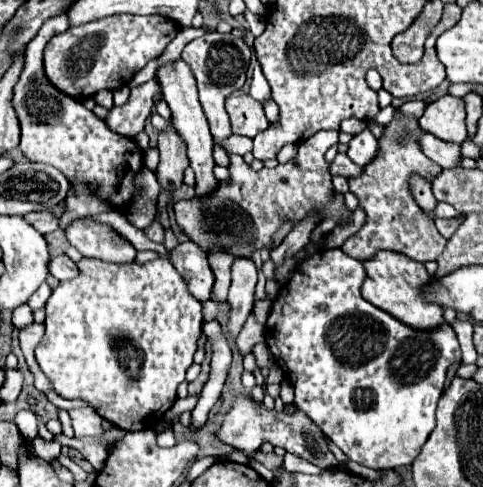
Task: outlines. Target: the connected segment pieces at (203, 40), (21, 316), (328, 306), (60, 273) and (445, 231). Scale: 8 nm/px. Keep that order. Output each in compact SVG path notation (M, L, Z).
M206 33L192 43L188 43L182 51L182 59L192 67L196 81L198 81L198 93L200 93L200 103L206 113L206 119L210 123L210 131L216 143L222 143L226 137L230 137L230 119L224 109L226 97L230 97L234 91L242 89L246 81L246 69L252 57L252 49L244 43L244 39L234 37L232 33Z
M22 305L22 307L18 307L18 309L12 313L12 325L14 325L16 329L24 329L24 327L30 325L30 323L32 323L32 311L30 311L28 305Z
M342 249L318 251L314 255L308 255L304 259L304 273L302 273L302 269L294 271L292 279L288 281L288 285L282 287L282 291L280 291L280 301L272 303L272 311L270 311L270 317L266 321L266 329L268 329L268 337L274 343L270 343L268 347L270 347L272 355L282 361L278 365L284 369L288 381L296 389L294 403L324 431L324 435L332 443L336 443L352 461L356 461L356 463L360 463L364 467L370 467L370 469L396 469L396 467L402 467L402 465L412 465L414 459L418 457L422 445L426 443L426 439L434 431L434 423L436 423L434 411L436 411L436 403L438 403L438 399L442 395L446 371L448 371L448 367L454 361L462 359L462 351L460 351L456 333L452 331L450 325L442 325L442 327L438 327L438 329L434 329L430 333L428 331L414 331L414 329L406 327L404 323L400 323L398 319L394 319L392 315L388 315L386 311L374 307L372 303L368 303L360 295L360 287L364 283L364 277L366 277L366 271L364 271L362 261L348 257Z
M58 255L50 261L50 273L58 279L58 281L68 281L74 279L78 275L78 267L74 261L70 261L66 255Z
M465 215L452 219L436 218L434 222L440 234L448 240L455 233L455 230L458 229L464 217Z

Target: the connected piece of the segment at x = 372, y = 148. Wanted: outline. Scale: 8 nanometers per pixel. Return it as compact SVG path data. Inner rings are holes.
M364 129L362 133L354 135L352 141L348 143L348 157L356 163L356 165L366 165L370 163L370 159L374 159L374 155L378 153L378 143L376 137L372 135L370 129Z

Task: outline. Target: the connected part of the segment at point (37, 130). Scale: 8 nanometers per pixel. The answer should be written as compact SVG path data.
M66 11L54 19L46 19L38 35L26 47L24 71L14 89L14 109L22 127L20 149L32 163L48 163L60 169L70 183L84 183L90 191L110 203L110 207L126 209L134 199L134 175L142 169L142 151L132 139L110 131L106 123L88 111L78 99L70 99L58 91L44 75L44 47L54 35L64 33L68 27L70 19L66 19Z

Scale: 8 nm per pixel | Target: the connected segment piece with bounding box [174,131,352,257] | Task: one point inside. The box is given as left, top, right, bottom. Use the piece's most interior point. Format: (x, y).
(242, 215)

